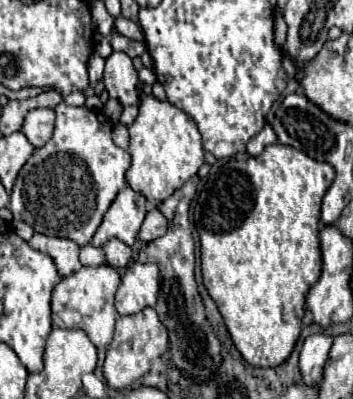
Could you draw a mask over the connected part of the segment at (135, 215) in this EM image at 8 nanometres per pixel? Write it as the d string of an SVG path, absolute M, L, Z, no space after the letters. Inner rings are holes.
M125 186L117 194L113 204L109 206L99 230L95 232L95 236L91 240L91 246L103 246L111 238L121 240L127 246L133 246L137 232L143 224L143 218L147 214L145 202L147 200L139 192Z

